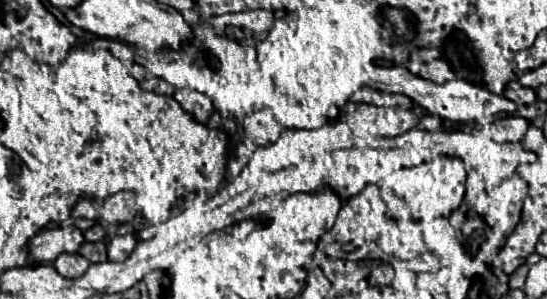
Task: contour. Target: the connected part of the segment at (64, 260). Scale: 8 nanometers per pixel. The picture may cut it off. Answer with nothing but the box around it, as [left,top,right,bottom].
[54,254,90,278]

